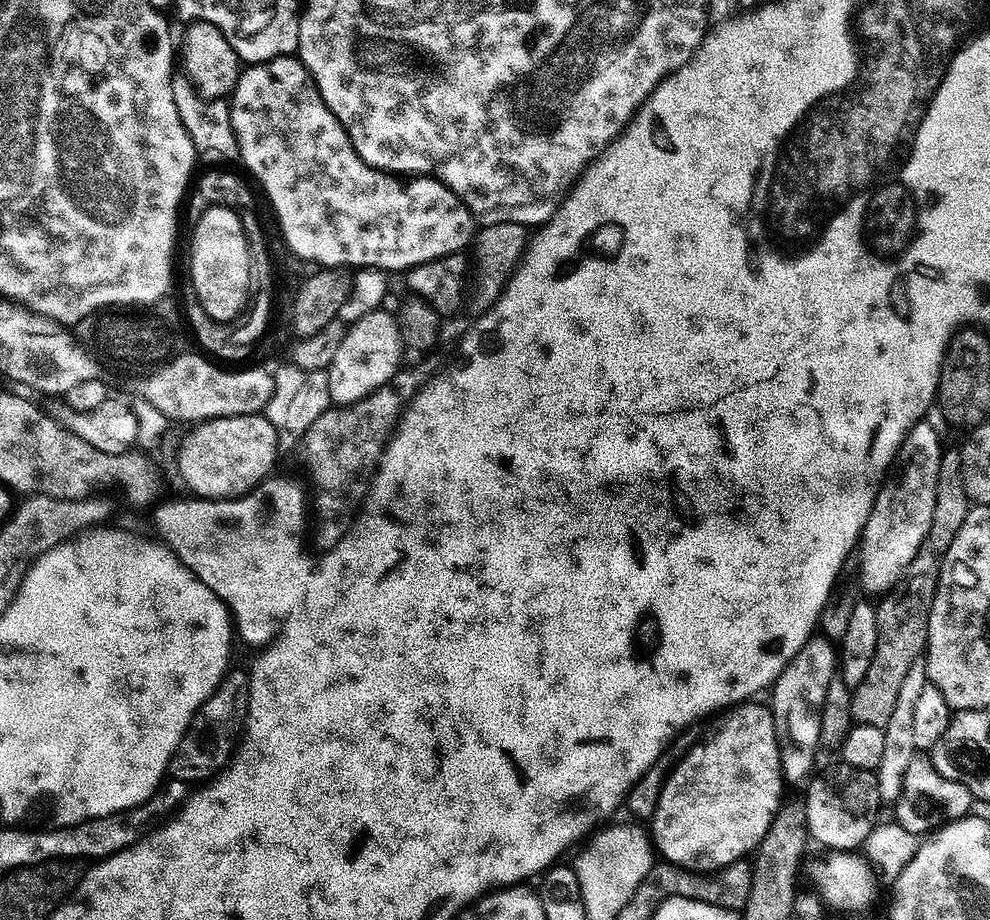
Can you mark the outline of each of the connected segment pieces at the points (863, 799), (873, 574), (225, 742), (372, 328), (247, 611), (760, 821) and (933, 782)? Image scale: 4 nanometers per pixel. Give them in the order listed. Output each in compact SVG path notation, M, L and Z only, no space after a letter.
M837 763L837 768L832 768L829 772L813 775L807 785L808 797L803 797L804 813L808 819L806 831L813 841L825 844L828 850L856 850L863 845L870 831L868 824L868 792L870 796L870 780L865 773L849 764Z
M924 418L917 419L900 443L900 449L890 468L890 475L877 487L870 510L870 518L866 522L864 533L860 535L858 545L860 584L866 591L877 592L877 594L887 592L900 579L904 567L911 562L914 554L919 550L930 528L930 518L934 512L934 498L936 497L937 476L940 473L941 456L940 436L936 433L935 426L927 424Z
M230 670L222 678L220 685L213 690L210 698L196 711L196 717L190 722L190 726L184 731L184 737L178 742L174 754L168 763L167 775L173 780L204 782L213 774L220 771L228 763L244 727L244 717L248 715L248 673L241 670Z
M377 310L362 318L351 321L347 325L342 342L338 342L338 350L334 350L334 358L326 369L329 378L329 398L333 405L353 404L370 395L374 390L385 387L401 371L400 351L406 348L400 335L400 325L393 313Z
M269 475L260 481L252 491L244 496L236 496L233 500L209 500L207 498L188 498L192 500L164 500L151 509L152 524L156 527L155 535L175 554L186 567L188 567L194 575L206 586L210 586L210 590L214 590L214 594L218 594L218 598L228 605L228 611L232 613L235 631L255 650L263 649L265 644L269 644L280 630L280 625L288 619L290 613L295 612L296 607L302 602L302 594L306 594L306 582L310 582L312 577L312 569L314 567L314 556L308 553L308 548L304 545L304 531L310 528L310 496L304 488L292 476L276 476Z
M740 702L735 706L729 707L729 712L726 712L727 710L721 711L715 717L717 720L713 722L712 729L673 768L670 768L670 771L665 775L664 784L661 785L660 793L657 796L656 808L653 809L650 817L650 823L652 823L652 830L650 828L650 841L653 849L659 855L661 852L664 855L661 857L667 863L677 864L680 868L690 868L694 872L714 872L717 868L724 868L728 864L733 864L735 860L745 859L749 853L760 847L762 838L768 832L770 822L782 803L780 794L782 792L782 786L784 786L784 780L780 770L780 741L776 738L776 723L772 717L771 707L767 703L752 703L756 702Z
M917 754L910 758L906 772L902 774L902 790L894 801L894 820L906 830L917 834L928 834L948 823L949 820L960 820L969 815L974 797L962 782L942 778L938 770L934 770L931 759L927 755Z

